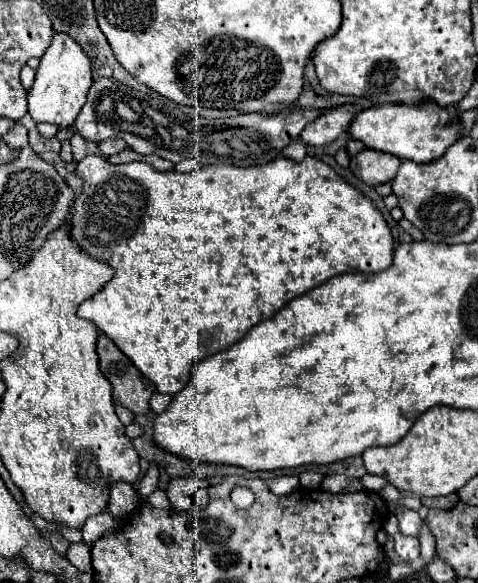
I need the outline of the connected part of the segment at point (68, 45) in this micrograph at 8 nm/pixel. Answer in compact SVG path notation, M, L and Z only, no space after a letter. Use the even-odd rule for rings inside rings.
M54 35L52 45L42 55L42 63L36 71L36 81L28 91L28 113L36 123L52 123L60 129L74 127L74 121L84 107L86 93L92 85L92 69L88 55L70 37Z

